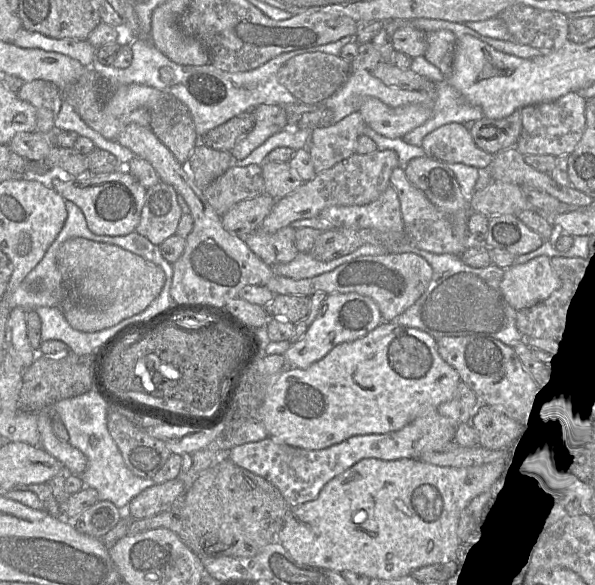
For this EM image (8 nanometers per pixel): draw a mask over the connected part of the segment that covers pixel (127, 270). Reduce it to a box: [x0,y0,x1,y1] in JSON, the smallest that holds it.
[56,237,165,333]

